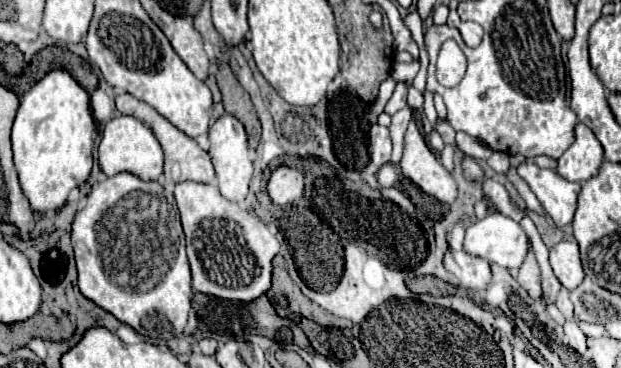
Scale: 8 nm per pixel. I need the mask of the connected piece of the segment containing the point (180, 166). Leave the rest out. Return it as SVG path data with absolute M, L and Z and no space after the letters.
M119 93L115 97L115 105L121 113L125 115L133 115L137 119L141 119L157 137L157 141L163 147L165 153L165 179L179 183L179 181L199 181L199 183L215 183L215 171L209 159L209 153L203 151L195 139L187 137L183 131L179 131L175 125L171 125L163 115L159 115L155 109L151 109L151 105L139 101L137 97L131 97L131 93Z

